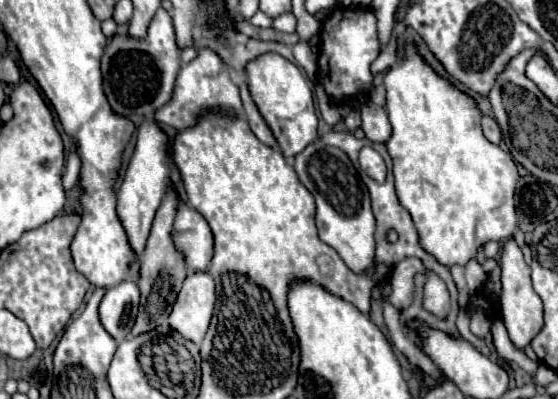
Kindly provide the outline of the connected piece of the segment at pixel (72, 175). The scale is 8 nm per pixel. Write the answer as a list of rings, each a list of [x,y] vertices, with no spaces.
[[[71,146],[69,158],[67,158],[67,166],[65,166],[65,174],[63,174],[63,188],[71,190],[79,180],[79,158],[75,154],[75,148]]]

